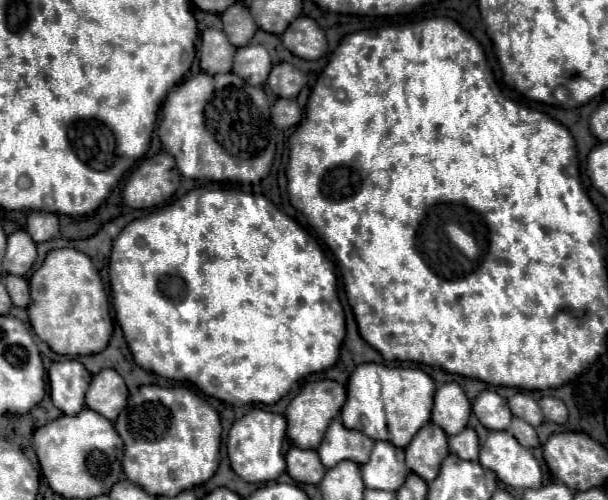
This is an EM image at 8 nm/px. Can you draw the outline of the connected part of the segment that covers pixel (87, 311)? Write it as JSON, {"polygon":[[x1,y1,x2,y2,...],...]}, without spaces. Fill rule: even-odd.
{"polygon":[[75,248,49,252,43,266,31,276,29,286,31,304,27,310,31,326,53,352,63,356,83,356,105,350,113,332,113,322,103,282,87,254]]}

